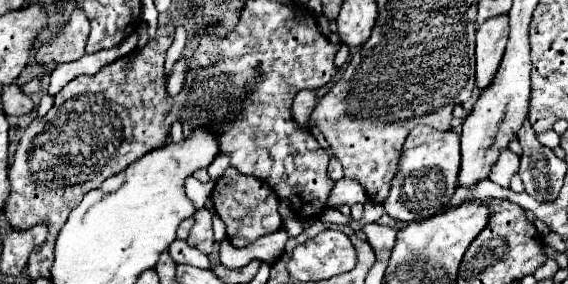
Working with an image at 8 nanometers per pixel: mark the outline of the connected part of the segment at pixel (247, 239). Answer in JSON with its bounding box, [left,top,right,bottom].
[212,167,282,247]

